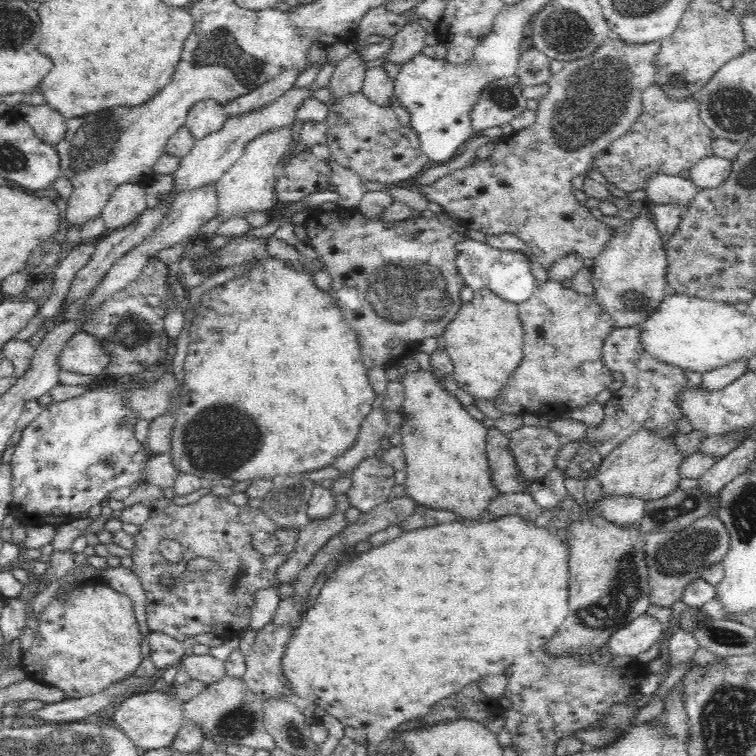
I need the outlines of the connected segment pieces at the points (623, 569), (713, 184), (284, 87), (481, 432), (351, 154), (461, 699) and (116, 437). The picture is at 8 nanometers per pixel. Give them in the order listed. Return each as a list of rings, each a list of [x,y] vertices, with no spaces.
[[[595,477],[585,481],[584,495],[589,511],[584,514],[582,523],[568,528],[568,616],[564,617],[564,623],[545,644],[545,654],[554,660],[594,654],[598,648],[605,646],[613,632],[645,614],[651,603],[644,553],[646,540],[645,534],[639,532],[640,524],[622,530],[594,515],[594,504],[606,497],[602,495],[600,482]]]
[[[720,157],[704,158],[690,170],[691,181],[699,190],[718,188],[731,173],[731,160]]]
[[[285,71],[281,73],[275,80],[266,82],[262,86],[256,88],[252,92],[239,96],[223,106],[227,117],[236,118],[236,116],[244,116],[256,110],[264,110],[272,102],[276,102],[288,90],[293,88],[293,84],[300,73],[298,71]]]
[[[418,369],[411,373],[406,372],[400,377],[400,381],[405,392],[405,401],[396,417],[395,428],[402,434],[400,444],[406,457],[406,495],[416,500],[417,505],[434,510],[452,511],[466,523],[476,524],[479,516],[482,516],[501,495],[494,485],[488,464],[485,447],[487,429],[481,421],[474,419],[464,409],[462,403],[445,389],[443,383],[436,382],[431,371]]]
[[[361,92],[344,96],[327,110],[327,147],[332,160],[370,182],[398,183],[411,180],[432,161],[421,150],[420,141],[409,126],[409,112],[392,96],[390,106],[378,106]]]
[[[479,682],[436,702],[432,712],[426,716],[426,722],[436,722],[444,718],[474,719],[496,735],[505,727],[505,718],[498,701],[491,700],[484,694]]]
[[[136,375],[127,387],[106,385],[92,387],[80,396],[68,400],[53,400],[42,407],[42,412],[23,428],[21,438],[15,444],[13,457],[9,461],[13,474],[13,499],[11,507],[23,524],[27,526],[58,525],[70,518],[80,517],[92,506],[100,505],[117,488],[136,487],[143,481],[143,472],[148,462],[146,445],[135,435],[139,421],[130,405],[128,390],[145,388],[147,377]]]

